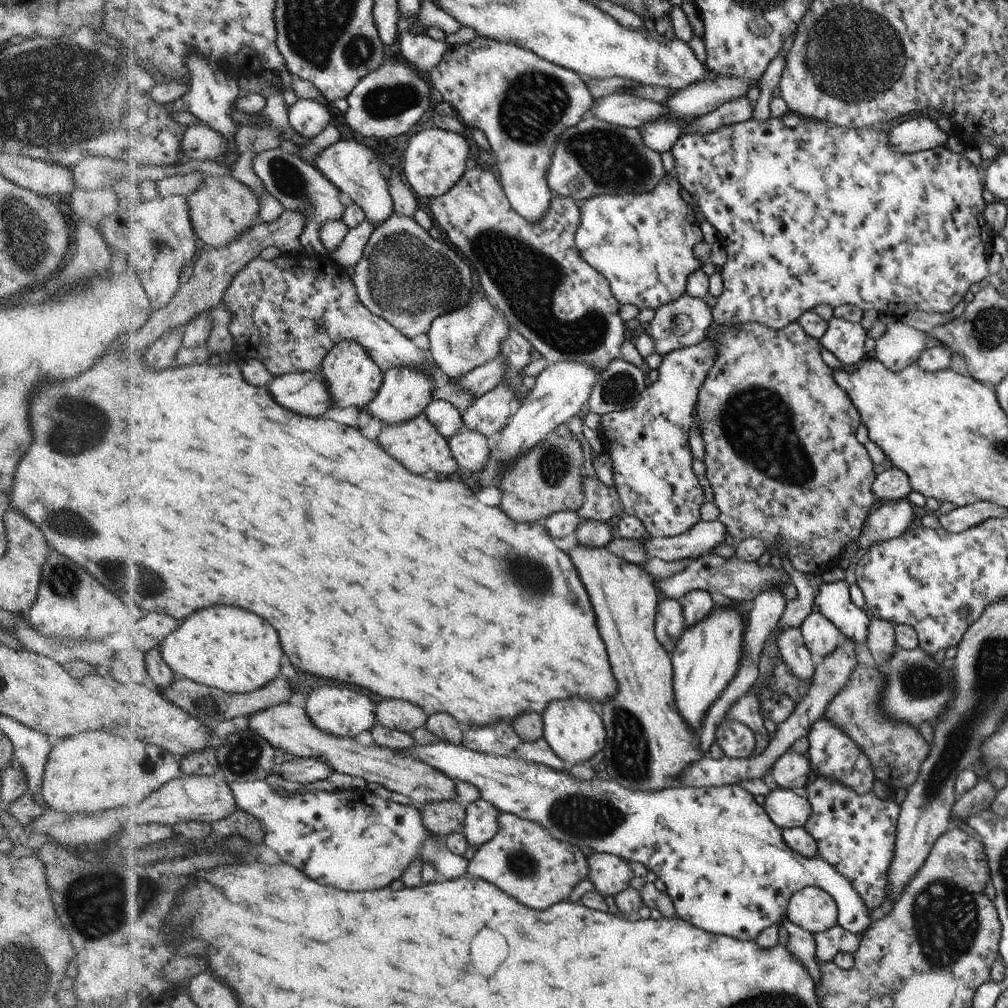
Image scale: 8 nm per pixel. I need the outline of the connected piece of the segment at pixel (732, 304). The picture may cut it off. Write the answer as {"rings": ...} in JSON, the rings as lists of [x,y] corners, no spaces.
{"rings":[[[771,117],[765,121],[750,118],[750,120],[746,120],[745,122],[725,123],[722,128],[718,128],[718,130],[714,130],[714,132],[710,130],[708,134],[700,134],[700,132],[696,132],[696,134],[682,134],[677,140],[677,144],[674,144],[674,147],[670,150],[670,154],[672,154],[672,158],[674,158],[675,161],[673,169],[674,176],[681,182],[681,186],[688,193],[687,197],[689,197],[691,201],[694,200],[696,206],[702,210],[702,214],[708,220],[707,222],[716,227],[718,232],[717,242],[727,251],[727,263],[723,266],[721,272],[724,290],[722,290],[722,294],[720,294],[718,298],[711,300],[710,305],[712,323],[714,323],[714,326],[718,324],[718,328],[720,328],[720,324],[724,324],[724,326],[740,326],[740,324],[758,322],[758,324],[764,324],[773,330],[780,330],[789,327],[792,323],[798,323],[799,319],[802,315],[805,315],[806,311],[813,311],[818,304],[828,304],[833,310],[841,305],[849,305],[863,312],[869,310],[875,310],[880,314],[890,312],[890,314],[898,318],[901,318],[910,311],[933,314],[950,313],[950,310],[954,310],[954,308],[960,304],[960,300],[962,300],[964,294],[968,292],[968,286],[970,286],[970,284],[978,284],[978,282],[982,282],[984,278],[988,277],[988,254],[986,254],[986,250],[990,248],[990,242],[992,242],[992,238],[994,238],[994,232],[988,230],[988,228],[991,227],[988,226],[988,222],[984,220],[985,214],[982,214],[982,212],[985,212],[986,208],[986,202],[984,202],[984,198],[982,198],[982,188],[984,188],[984,184],[982,184],[980,176],[978,176],[978,170],[964,158],[964,155],[952,154],[950,150],[946,150],[946,146],[936,146],[936,148],[932,148],[932,150],[924,150],[916,153],[900,152],[900,150],[897,150],[893,146],[890,132],[884,130],[868,127],[860,129],[845,128],[831,124],[829,121],[808,119],[805,117],[801,118],[801,123],[798,124],[796,128],[788,128],[783,124],[780,117]]]}

